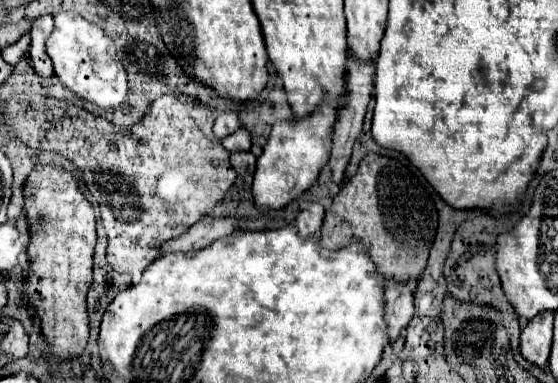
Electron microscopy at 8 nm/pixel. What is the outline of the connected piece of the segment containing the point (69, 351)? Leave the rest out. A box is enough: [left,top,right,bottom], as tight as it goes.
[21,165,95,361]

